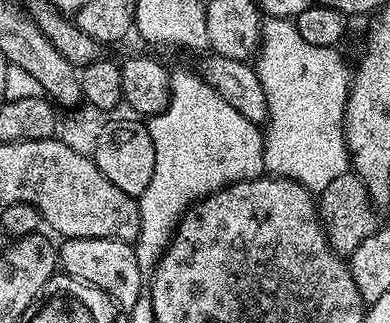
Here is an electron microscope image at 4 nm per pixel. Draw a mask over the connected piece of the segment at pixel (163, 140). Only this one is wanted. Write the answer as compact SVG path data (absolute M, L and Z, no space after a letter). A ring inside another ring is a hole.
M197 70L170 72L170 103L158 115L151 115L148 126L152 133L152 145L156 145L156 169L152 169L152 181L148 189L137 196L140 213L138 238L133 244L136 261L143 269L153 268L162 252L170 244L174 229L182 220L182 214L191 203L196 203L221 187L229 187L232 181L257 179L266 171L264 165L264 138L259 124L248 121L241 113L236 113L212 85L208 85Z

